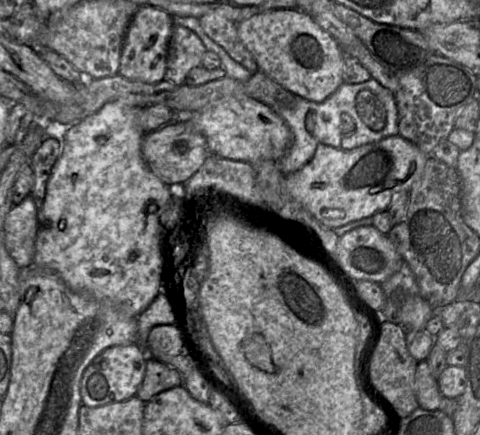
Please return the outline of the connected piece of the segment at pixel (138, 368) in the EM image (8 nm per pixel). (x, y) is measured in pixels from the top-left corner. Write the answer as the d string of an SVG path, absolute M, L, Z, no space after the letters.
M130 344L130 345L117 345L117 346L112 346L108 347L105 350L103 350L99 355L97 355L91 363L88 365L88 367L85 369L82 379L81 379L81 385L80 385L80 392L81 392L81 397L82 397L82 404L88 407L99 407L99 406L104 406L107 404L115 403L115 402L122 402L126 401L135 395L137 395L138 389L144 379L145 376L145 371L146 371L146 361L148 357L151 357L147 355L146 351L138 344Z

